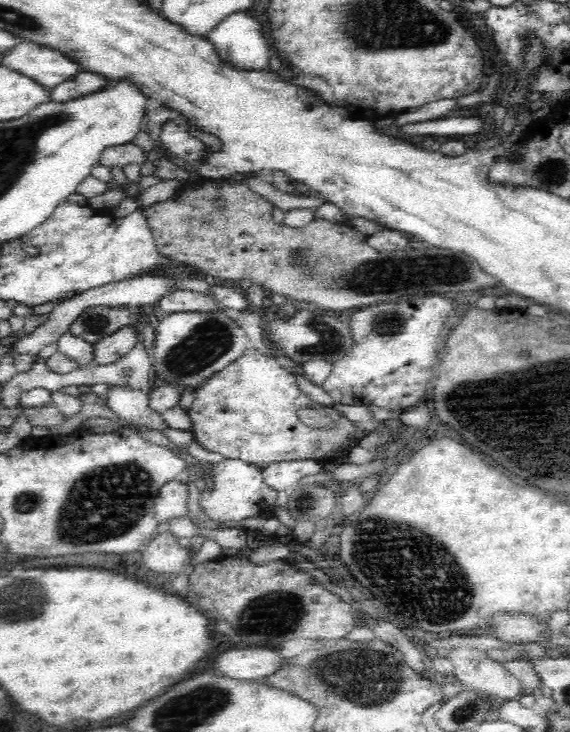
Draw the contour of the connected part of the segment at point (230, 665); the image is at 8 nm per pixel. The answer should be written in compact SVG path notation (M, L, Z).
M240 648L224 652L218 662L218 672L226 677L241 680L264 680L288 666L290 658L284 658L279 649Z

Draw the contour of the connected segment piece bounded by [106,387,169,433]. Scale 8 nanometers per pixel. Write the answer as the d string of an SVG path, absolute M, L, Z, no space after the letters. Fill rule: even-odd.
M111 387L106 399L109 408L119 418L132 422L138 428L148 428L161 433L169 428L163 414L150 407L149 394L144 391Z

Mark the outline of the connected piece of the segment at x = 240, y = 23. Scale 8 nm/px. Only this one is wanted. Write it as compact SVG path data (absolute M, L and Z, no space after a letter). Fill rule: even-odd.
M236 10L220 18L208 33L226 62L236 66L265 68L270 58L266 32L260 20L247 10Z

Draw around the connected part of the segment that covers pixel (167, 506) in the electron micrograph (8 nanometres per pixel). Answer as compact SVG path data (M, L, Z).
M181 477L171 479L158 488L154 503L154 513L161 528L167 526L170 518L183 517L188 514L188 485Z

